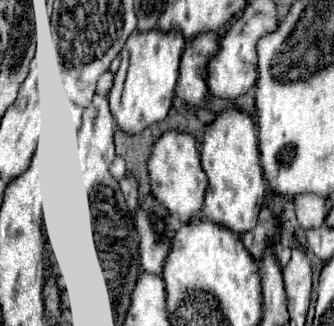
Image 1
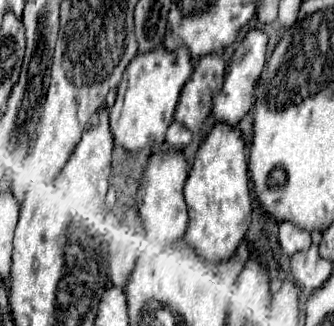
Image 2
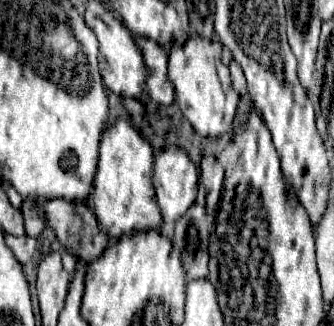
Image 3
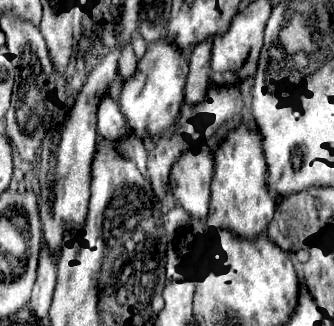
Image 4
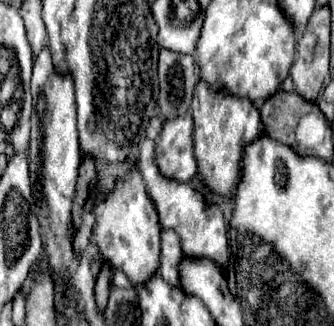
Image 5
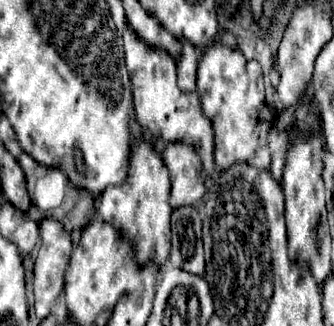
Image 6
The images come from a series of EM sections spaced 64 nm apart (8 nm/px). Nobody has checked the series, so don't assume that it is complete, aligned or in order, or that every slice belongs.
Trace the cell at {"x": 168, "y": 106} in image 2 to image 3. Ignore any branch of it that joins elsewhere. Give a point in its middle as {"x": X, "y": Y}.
{"x": 193, "y": 68}

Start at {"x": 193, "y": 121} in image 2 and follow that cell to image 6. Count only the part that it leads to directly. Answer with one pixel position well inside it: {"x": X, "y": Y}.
{"x": 190, "y": 56}

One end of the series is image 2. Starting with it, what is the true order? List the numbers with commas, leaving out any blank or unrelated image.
2, 1, 3, 4, 5, 6

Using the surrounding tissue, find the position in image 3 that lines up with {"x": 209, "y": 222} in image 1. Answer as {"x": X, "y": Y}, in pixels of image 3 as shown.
{"x": 152, "y": 225}

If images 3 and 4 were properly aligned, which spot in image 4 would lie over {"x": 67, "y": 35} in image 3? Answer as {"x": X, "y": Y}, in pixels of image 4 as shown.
{"x": 290, "y": 26}

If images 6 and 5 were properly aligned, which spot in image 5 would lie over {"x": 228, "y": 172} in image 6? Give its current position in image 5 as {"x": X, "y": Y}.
{"x": 133, "y": 147}

